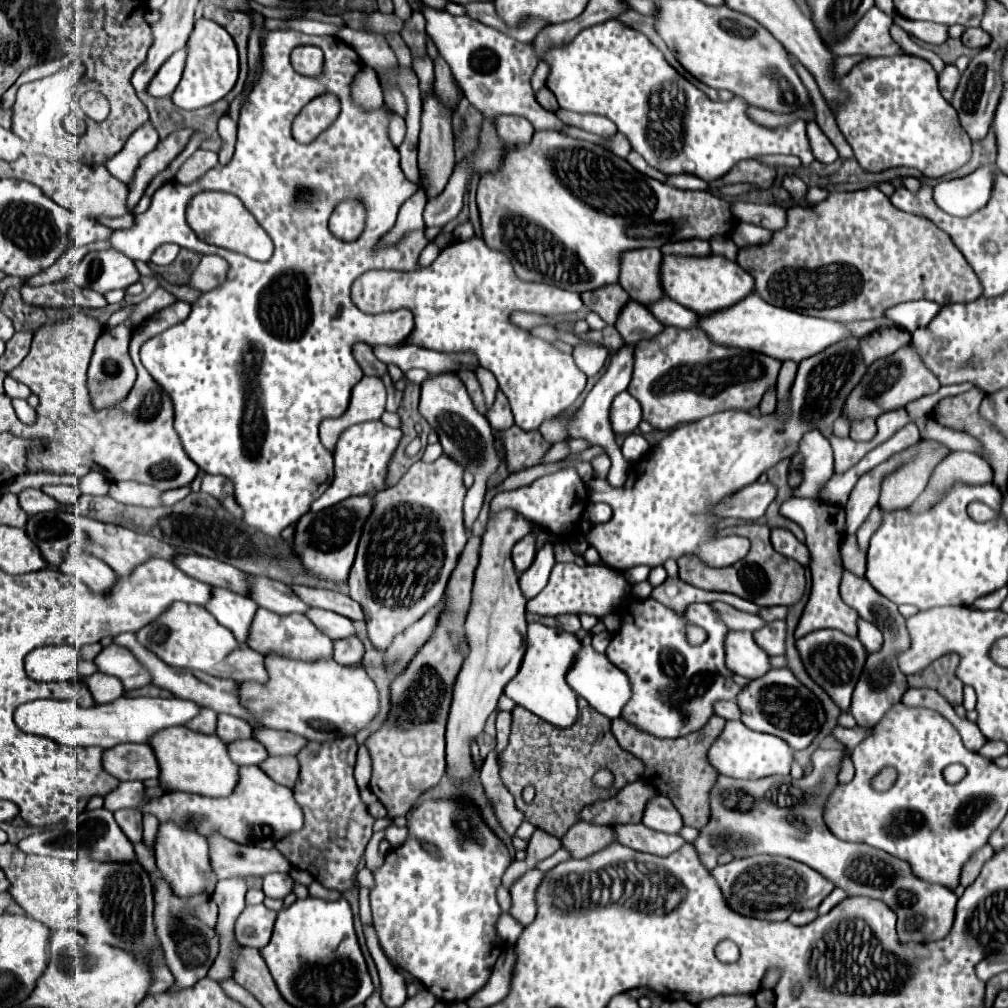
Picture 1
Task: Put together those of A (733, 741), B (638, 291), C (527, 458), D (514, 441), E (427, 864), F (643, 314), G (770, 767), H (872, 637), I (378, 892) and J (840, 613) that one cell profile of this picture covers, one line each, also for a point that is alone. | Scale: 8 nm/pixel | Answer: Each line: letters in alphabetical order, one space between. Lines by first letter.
A G
B
C D
E I
F
H
J

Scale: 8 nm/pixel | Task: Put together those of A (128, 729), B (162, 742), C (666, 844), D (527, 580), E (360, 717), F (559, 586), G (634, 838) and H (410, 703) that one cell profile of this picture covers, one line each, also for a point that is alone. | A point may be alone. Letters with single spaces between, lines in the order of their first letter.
A
B
C G
D
E
F
H

